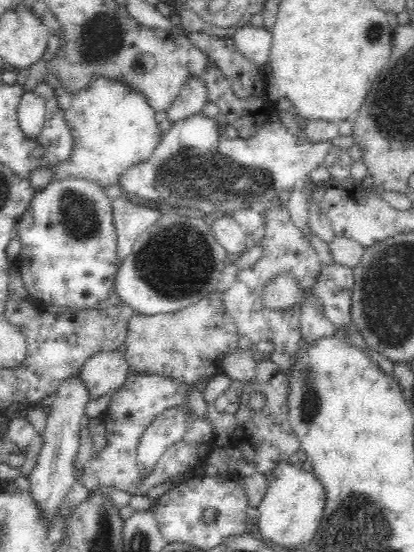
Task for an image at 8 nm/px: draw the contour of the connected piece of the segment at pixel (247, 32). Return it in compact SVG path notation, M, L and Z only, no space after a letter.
M248 24L236 29L232 38L237 50L244 56L258 65L268 62L272 39L270 29Z

